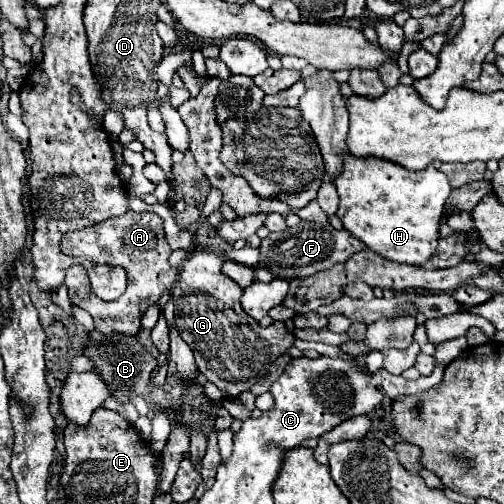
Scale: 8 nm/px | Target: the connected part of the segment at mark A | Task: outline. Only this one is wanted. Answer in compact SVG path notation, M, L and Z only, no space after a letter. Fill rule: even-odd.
M128 210L120 218L108 218L94 226L86 226L78 232L64 234L60 248L66 256L122 266L128 272L126 292L118 300L98 302L98 312L92 312L96 314L92 316L96 330L106 336L112 336L114 332L136 334L140 330L140 316L144 314L144 310L150 304L156 304L162 292L172 288L176 282L178 270L168 264L168 256L172 254L172 250L164 236L162 218L154 212ZM126 258L130 258L130 262L126 262Z

